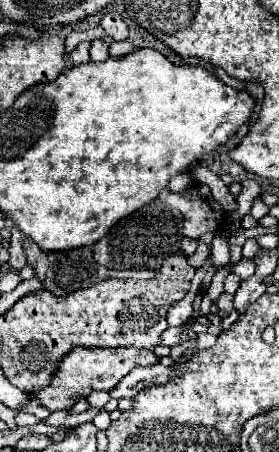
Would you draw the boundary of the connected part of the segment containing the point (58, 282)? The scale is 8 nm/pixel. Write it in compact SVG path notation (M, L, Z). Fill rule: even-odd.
M24 239L24 249L26 249L28 265L32 265L36 269L36 277L42 281L44 289L52 291L54 295L66 295L66 293L72 293L76 289L86 289L98 281L108 279L108 269L100 267L94 261L90 247L78 247L78 249L70 249L70 251L48 253L48 251L40 251L40 247L36 247L36 243L32 243L30 239Z

